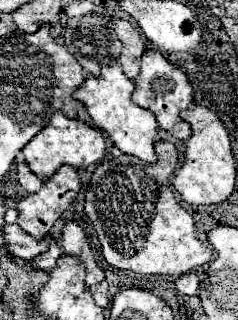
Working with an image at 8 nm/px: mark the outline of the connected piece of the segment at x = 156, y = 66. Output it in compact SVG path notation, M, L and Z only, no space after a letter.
M146 51L142 55L142 71L140 71L140 77L136 81L136 89L132 93L132 101L136 105L144 107L144 109L150 109L156 115L158 125L164 131L168 131L172 137L186 141L192 135L190 123L180 117L180 111L186 109L192 103L192 87L190 87L186 75L180 69L172 67L166 61L166 57L160 55L158 51Z

